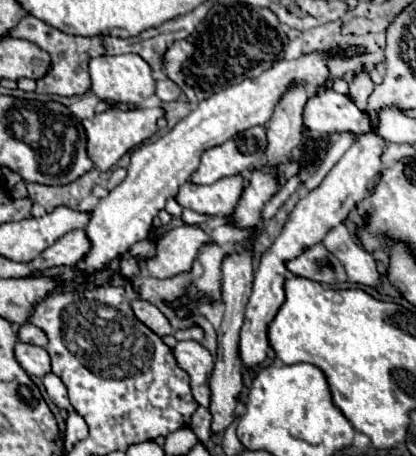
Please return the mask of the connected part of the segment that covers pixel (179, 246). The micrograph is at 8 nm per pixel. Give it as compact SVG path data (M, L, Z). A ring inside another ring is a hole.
M182 225L182 227L170 229L156 243L158 247L156 257L148 259L150 275L158 279L166 279L182 271L190 271L198 249L208 241L210 241L210 235L194 225Z

